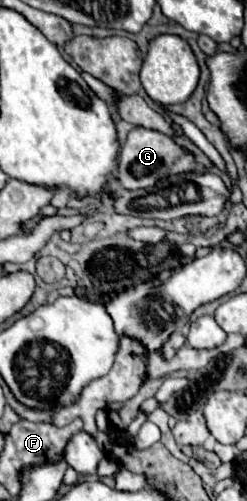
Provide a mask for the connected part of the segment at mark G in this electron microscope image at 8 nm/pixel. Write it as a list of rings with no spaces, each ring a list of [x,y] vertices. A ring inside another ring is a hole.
[[[135,127],[127,135],[127,141],[121,149],[117,181],[121,181],[125,189],[145,189],[145,187],[153,187],[157,181],[161,181],[169,175],[193,173],[193,171],[197,171],[197,163],[195,163],[193,155],[187,149],[183,149],[181,145],[177,145],[173,141],[173,137],[153,131],[153,129]]]

